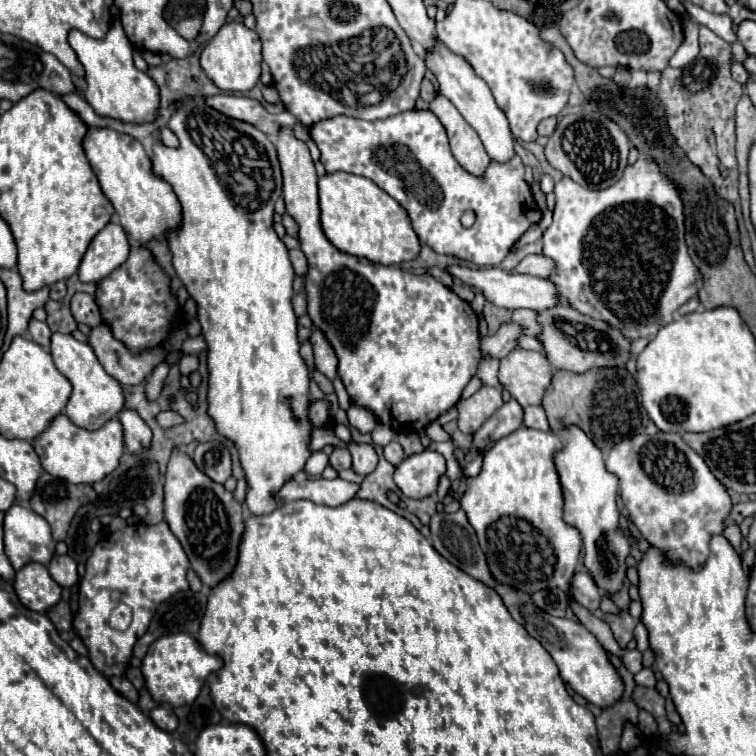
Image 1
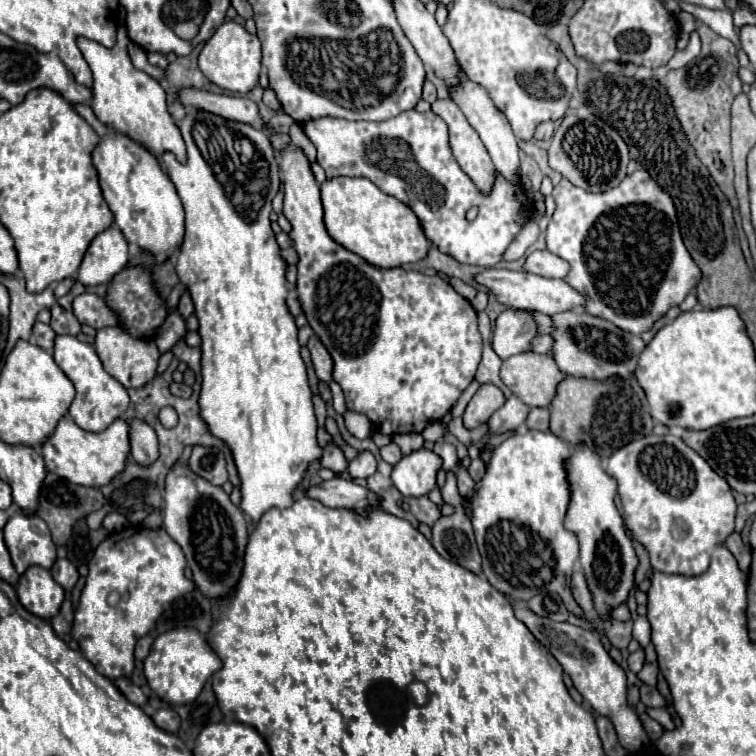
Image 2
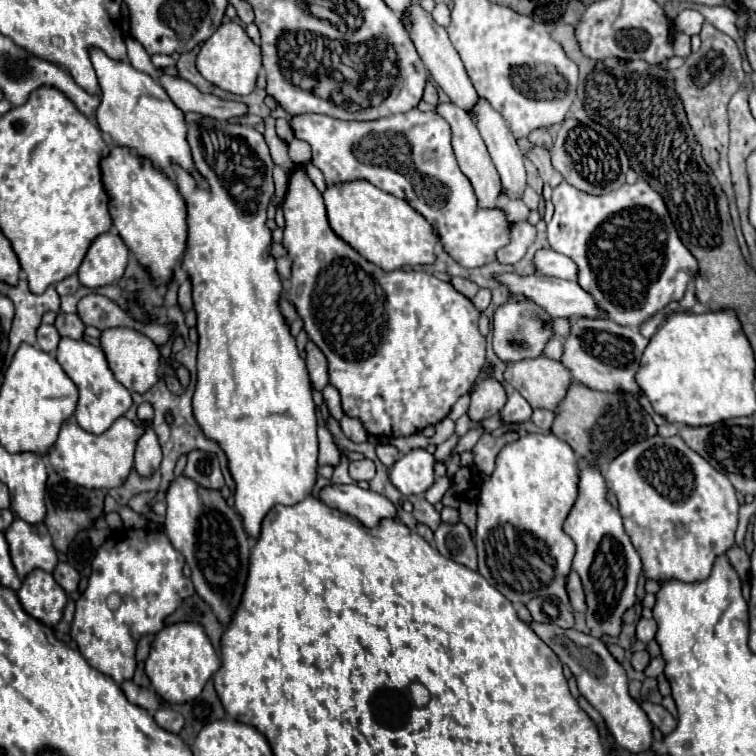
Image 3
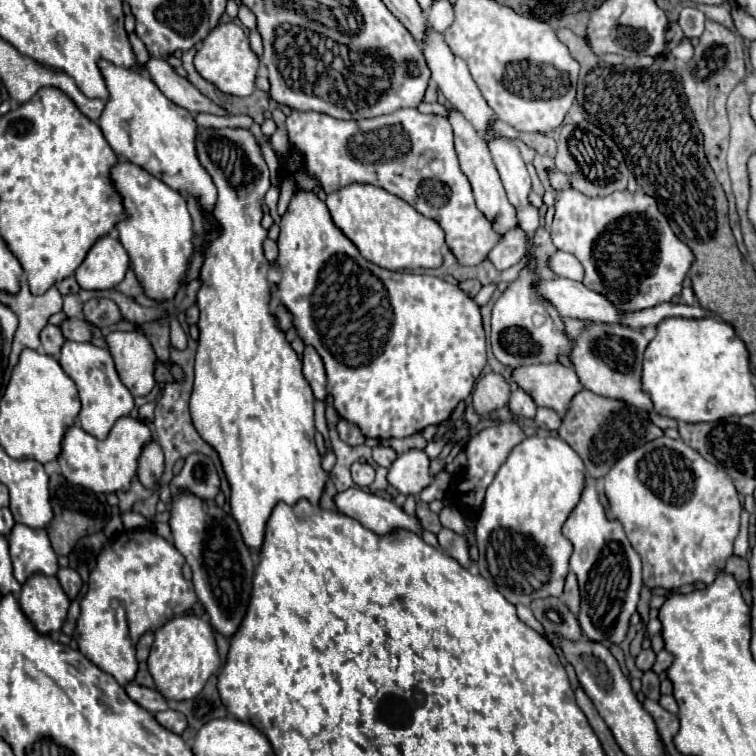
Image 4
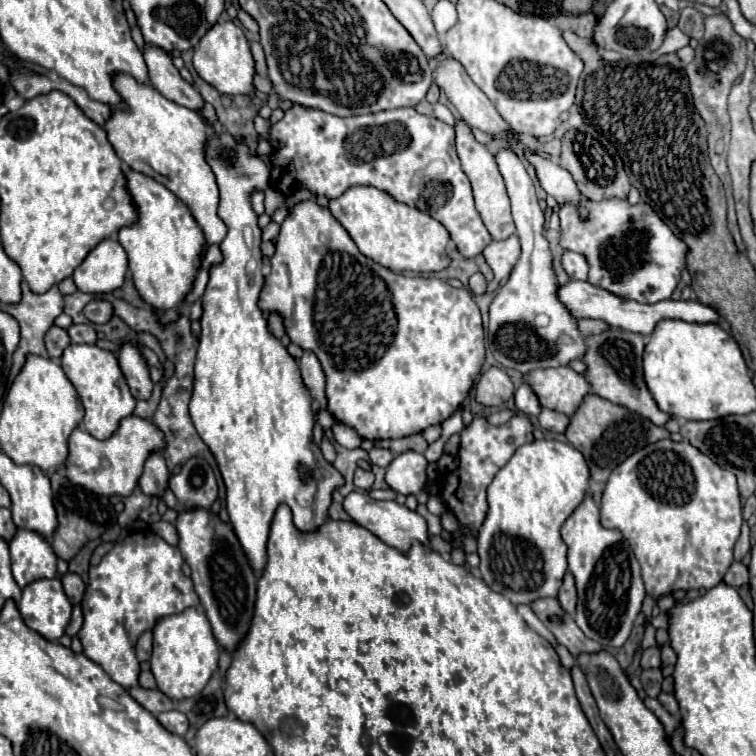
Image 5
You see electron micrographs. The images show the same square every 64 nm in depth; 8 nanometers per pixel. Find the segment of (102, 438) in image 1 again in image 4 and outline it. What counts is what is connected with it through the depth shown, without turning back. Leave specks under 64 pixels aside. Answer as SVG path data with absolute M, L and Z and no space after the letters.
M124 416L120 418L106 440L98 440L92 434L84 432L80 426L70 426L64 442L62 442L62 454L58 458L58 464L62 468L62 476L78 486L84 486L92 492L126 492L132 486L132 480L136 478L136 458L140 458L140 450L144 448L144 442L152 438L152 430L146 422Z

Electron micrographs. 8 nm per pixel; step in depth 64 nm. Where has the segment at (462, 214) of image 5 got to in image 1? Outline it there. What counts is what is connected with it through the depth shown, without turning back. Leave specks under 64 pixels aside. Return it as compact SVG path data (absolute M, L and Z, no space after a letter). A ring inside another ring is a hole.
M408 110L396 114L386 120L358 120L348 116L326 118L310 126L310 138L320 148L320 162L324 164L326 172L350 172L356 176L370 178L378 184L384 192L396 198L402 208L408 212L412 226L420 238L420 242L432 246L438 254L450 254L460 260L474 262L476 266L498 266L514 246L514 242L540 220L540 210L532 198L530 186L524 182L524 164L516 156L508 164L490 162L486 174L476 178L468 174L452 156L448 146L448 136L442 122L430 110ZM466 210L476 212L476 224L472 228L464 228L460 218Z

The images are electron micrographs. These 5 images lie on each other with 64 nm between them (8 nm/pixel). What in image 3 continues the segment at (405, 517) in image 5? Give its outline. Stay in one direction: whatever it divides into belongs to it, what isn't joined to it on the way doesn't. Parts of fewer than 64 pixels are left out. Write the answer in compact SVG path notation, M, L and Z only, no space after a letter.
M358 484L326 486L320 492L320 500L326 502L330 508L336 508L348 516L354 516L356 520L364 522L364 526L376 526L380 518L398 520L398 510L388 498L372 490L364 490Z

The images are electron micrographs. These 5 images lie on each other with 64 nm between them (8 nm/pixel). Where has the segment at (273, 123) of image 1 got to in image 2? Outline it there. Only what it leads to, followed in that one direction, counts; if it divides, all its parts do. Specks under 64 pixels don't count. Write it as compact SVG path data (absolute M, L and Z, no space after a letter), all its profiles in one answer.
M178 90L176 96L178 96L178 102L182 106L190 106L196 110L216 114L216 116L226 118L226 120L238 120L238 122L254 124L256 128L262 128L258 108L248 98L210 94L204 90Z

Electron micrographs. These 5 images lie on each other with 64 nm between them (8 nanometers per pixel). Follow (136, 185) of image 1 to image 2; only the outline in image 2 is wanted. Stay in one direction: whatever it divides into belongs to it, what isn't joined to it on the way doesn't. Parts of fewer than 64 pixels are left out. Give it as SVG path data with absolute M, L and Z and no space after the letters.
M122 134L104 136L94 148L92 160L98 170L102 194L114 214L114 224L122 230L126 242L134 242L140 250L150 252L156 262L166 262L174 252L180 250L180 242L184 240L184 206L176 194L176 188L172 186L172 180L168 174L164 174L160 162L144 146Z

